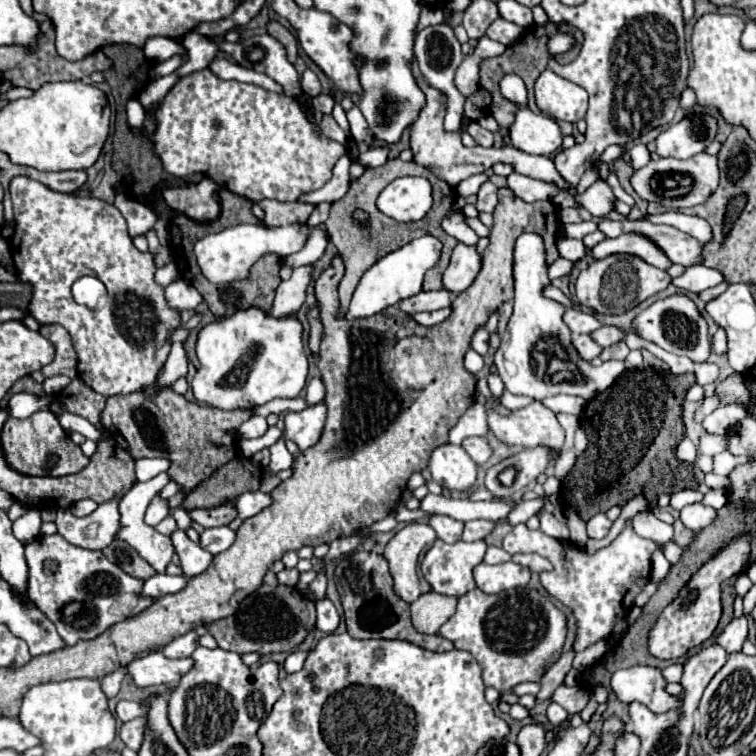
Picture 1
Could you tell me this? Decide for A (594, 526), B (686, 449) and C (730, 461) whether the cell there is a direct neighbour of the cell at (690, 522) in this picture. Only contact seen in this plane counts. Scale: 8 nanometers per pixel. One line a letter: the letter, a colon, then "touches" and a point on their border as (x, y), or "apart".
A: apart
B: apart
C: apart

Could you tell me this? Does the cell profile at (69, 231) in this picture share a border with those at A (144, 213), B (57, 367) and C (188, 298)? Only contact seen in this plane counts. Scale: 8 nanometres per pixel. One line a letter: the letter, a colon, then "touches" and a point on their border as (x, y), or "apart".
A: touches (123, 218)
B: touches (71, 341)
C: touches (168, 303)

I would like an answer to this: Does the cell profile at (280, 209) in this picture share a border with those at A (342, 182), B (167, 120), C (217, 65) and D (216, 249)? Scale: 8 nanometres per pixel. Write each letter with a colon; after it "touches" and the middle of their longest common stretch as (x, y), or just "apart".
A: touches (307, 203)
B: touches (278, 200)
C: apart
D: touches (285, 225)

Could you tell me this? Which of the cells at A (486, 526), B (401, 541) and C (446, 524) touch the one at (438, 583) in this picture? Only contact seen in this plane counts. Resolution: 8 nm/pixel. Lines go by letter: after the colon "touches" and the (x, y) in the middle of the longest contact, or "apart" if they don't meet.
A: touches (471, 541)
B: touches (421, 563)
C: touches (448, 542)

